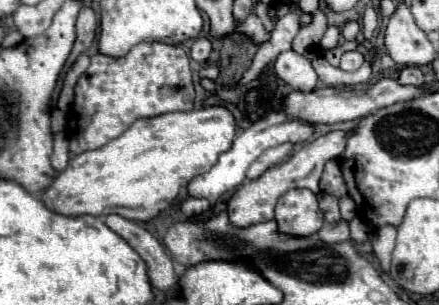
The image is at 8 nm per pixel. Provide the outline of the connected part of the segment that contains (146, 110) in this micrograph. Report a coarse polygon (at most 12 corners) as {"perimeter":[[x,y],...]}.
{"perimeter":[[181,46],[97,53],[75,85],[73,155],[193,109]]}

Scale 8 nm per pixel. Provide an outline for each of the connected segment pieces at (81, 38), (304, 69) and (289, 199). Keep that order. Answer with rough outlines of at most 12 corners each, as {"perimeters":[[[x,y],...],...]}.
{"perimeters":[[[83,7],[77,17],[77,39],[69,65],[95,39],[97,19],[93,9]],[[283,51],[273,69],[295,91],[311,91],[317,74],[311,61]],[[293,189],[277,201],[283,233],[313,235],[325,223],[317,197]]]}

